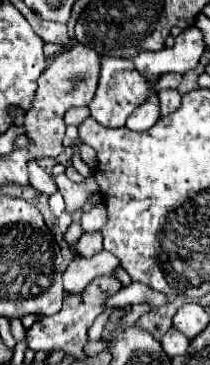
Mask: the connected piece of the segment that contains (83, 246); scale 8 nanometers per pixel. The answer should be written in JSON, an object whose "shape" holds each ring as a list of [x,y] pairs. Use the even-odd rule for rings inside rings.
{"shape":[[[85,232],[77,242],[75,242],[75,252],[79,254],[79,256],[93,256],[93,254],[97,254],[97,252],[101,252],[103,250],[103,242],[101,242],[103,238],[101,238],[101,234],[99,232]]]}

